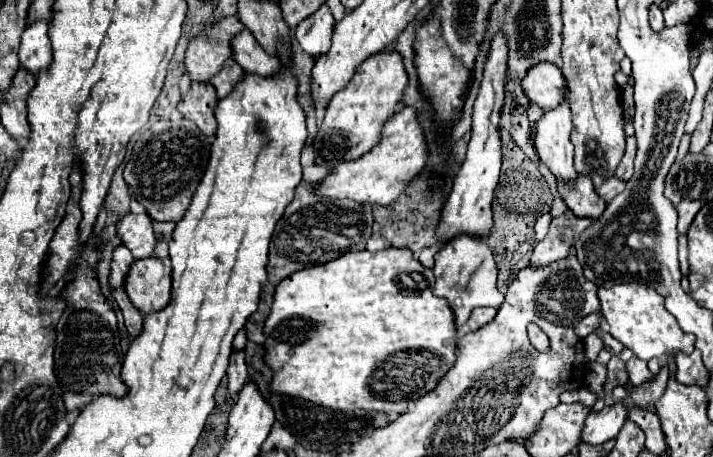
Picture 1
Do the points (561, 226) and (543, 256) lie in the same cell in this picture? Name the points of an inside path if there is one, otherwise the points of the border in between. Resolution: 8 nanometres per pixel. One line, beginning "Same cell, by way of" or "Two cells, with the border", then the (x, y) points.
Same cell, by way of (551, 254)

